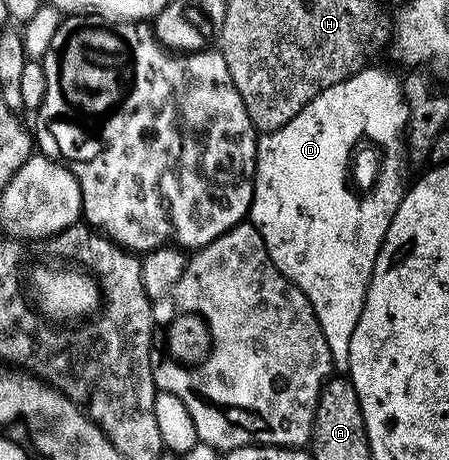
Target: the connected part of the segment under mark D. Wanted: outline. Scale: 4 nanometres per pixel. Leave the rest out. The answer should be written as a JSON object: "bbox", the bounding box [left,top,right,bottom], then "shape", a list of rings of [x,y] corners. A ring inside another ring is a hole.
{"bbox":[249,65,409,372],"shape":[[[366,65],[347,80],[319,92],[319,96],[306,104],[299,116],[291,116],[283,128],[258,137],[257,171],[253,177],[253,203],[249,209],[249,218],[263,236],[263,244],[275,268],[279,268],[281,275],[307,296],[319,320],[319,328],[323,328],[327,348],[331,348],[334,367],[341,372],[349,368],[351,332],[355,332],[359,312],[363,312],[365,293],[381,241],[387,236],[387,228],[407,189],[403,131],[409,121],[409,112],[405,109],[403,82],[391,71],[373,65]],[[366,133],[389,146],[389,166],[385,166],[381,186],[375,186],[367,195],[355,196],[348,193],[350,183],[346,182],[344,160],[351,140]]]}

